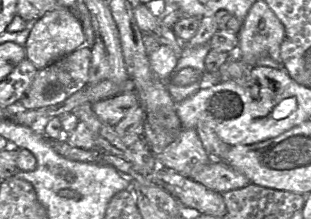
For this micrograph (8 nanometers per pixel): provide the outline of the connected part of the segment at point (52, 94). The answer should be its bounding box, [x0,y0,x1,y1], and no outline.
[20,45,91,110]

